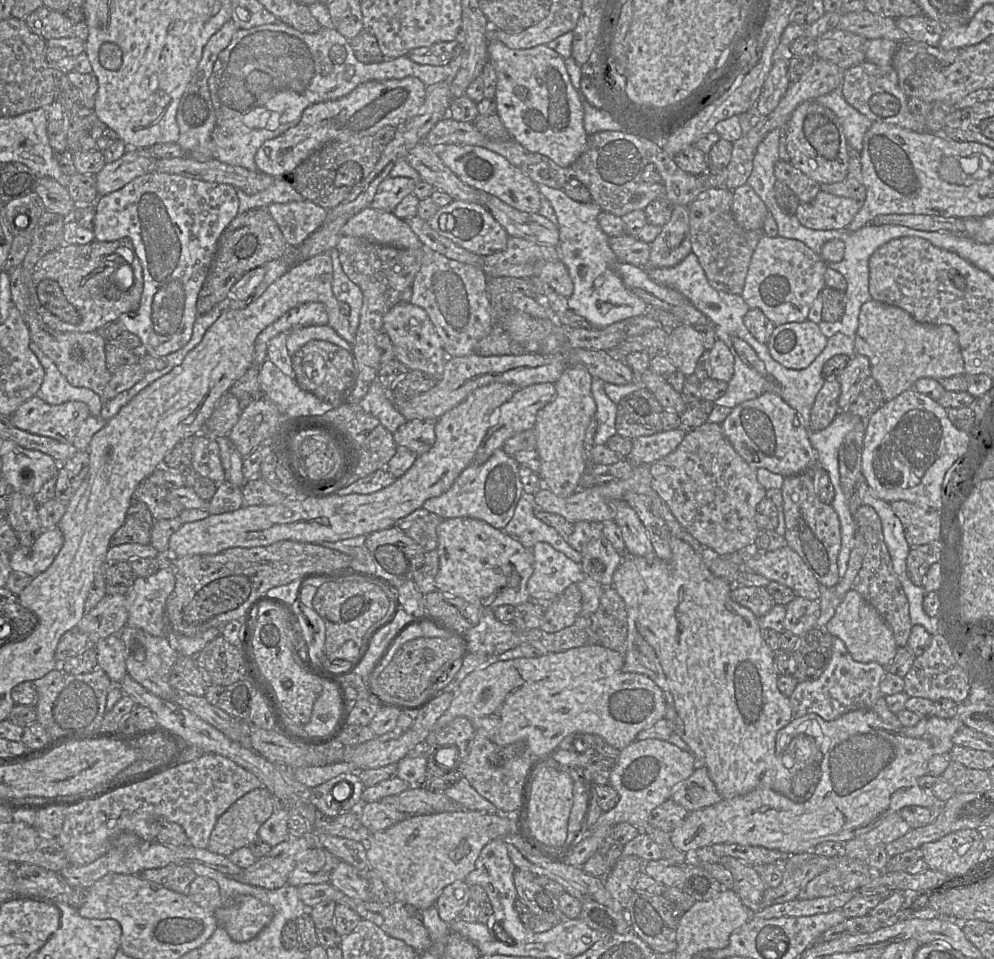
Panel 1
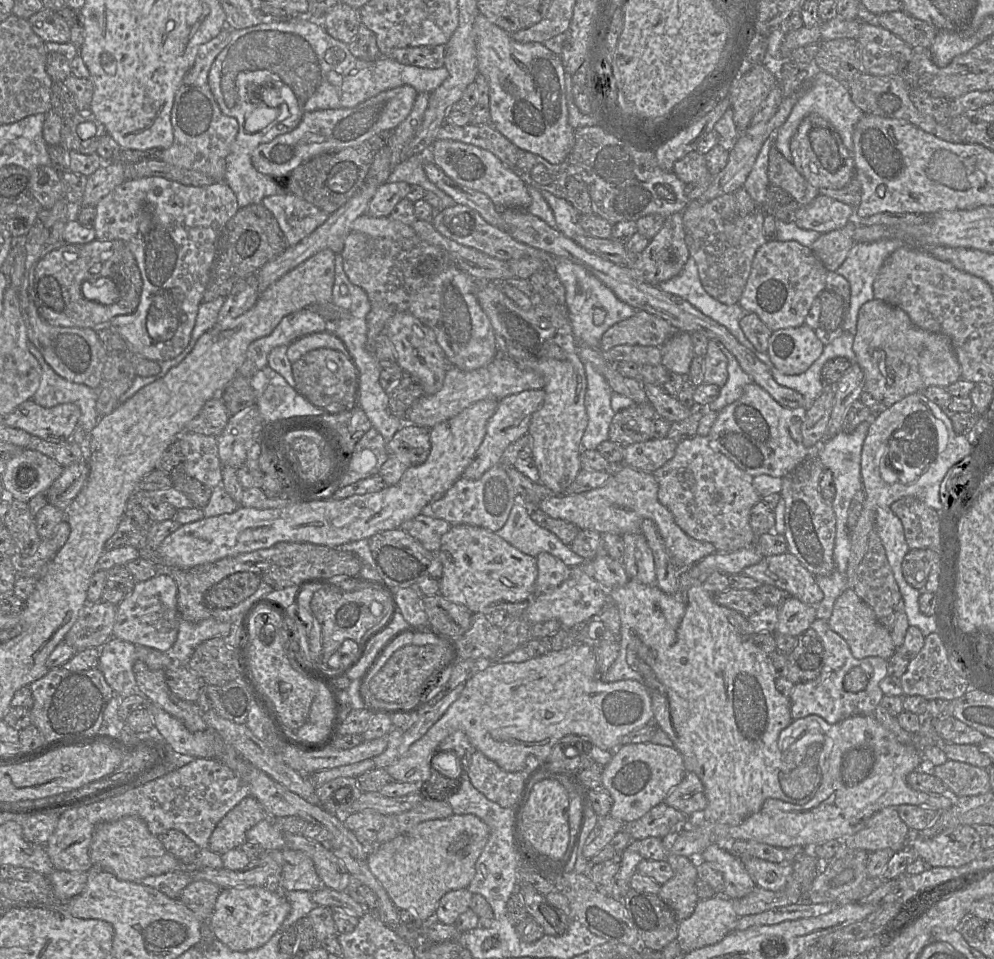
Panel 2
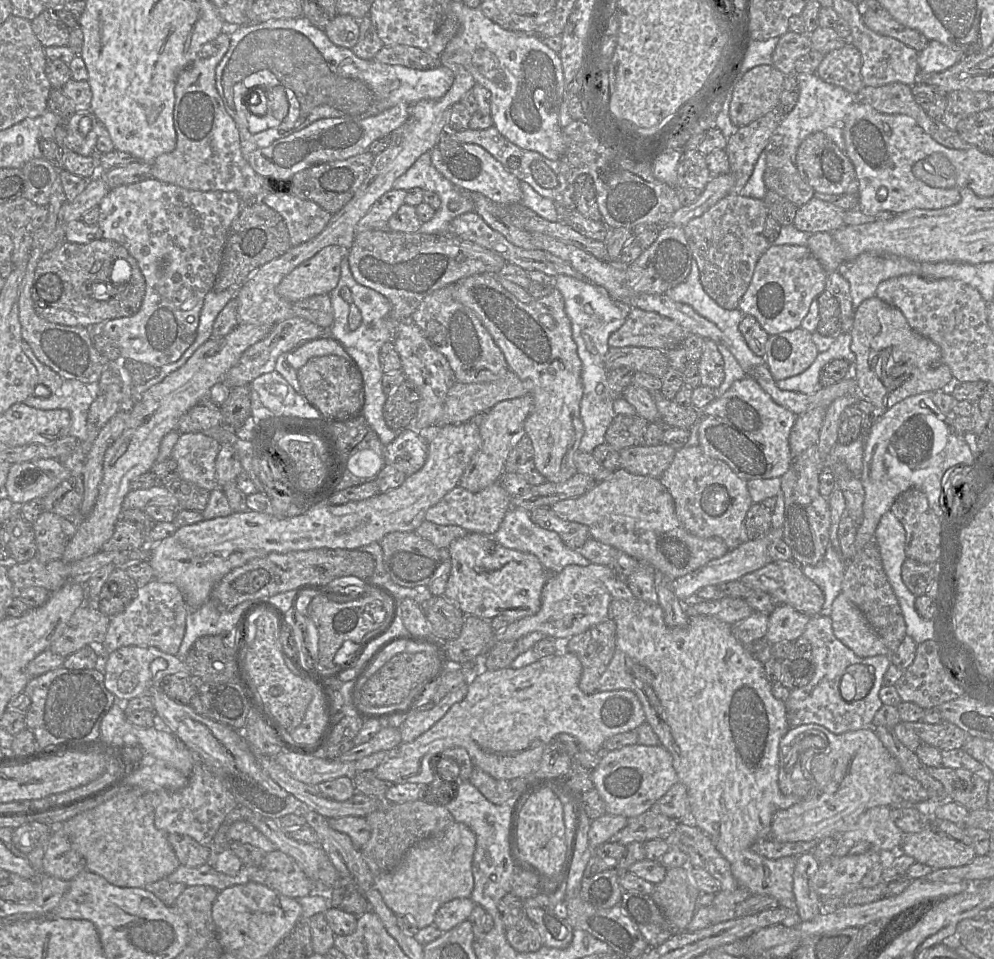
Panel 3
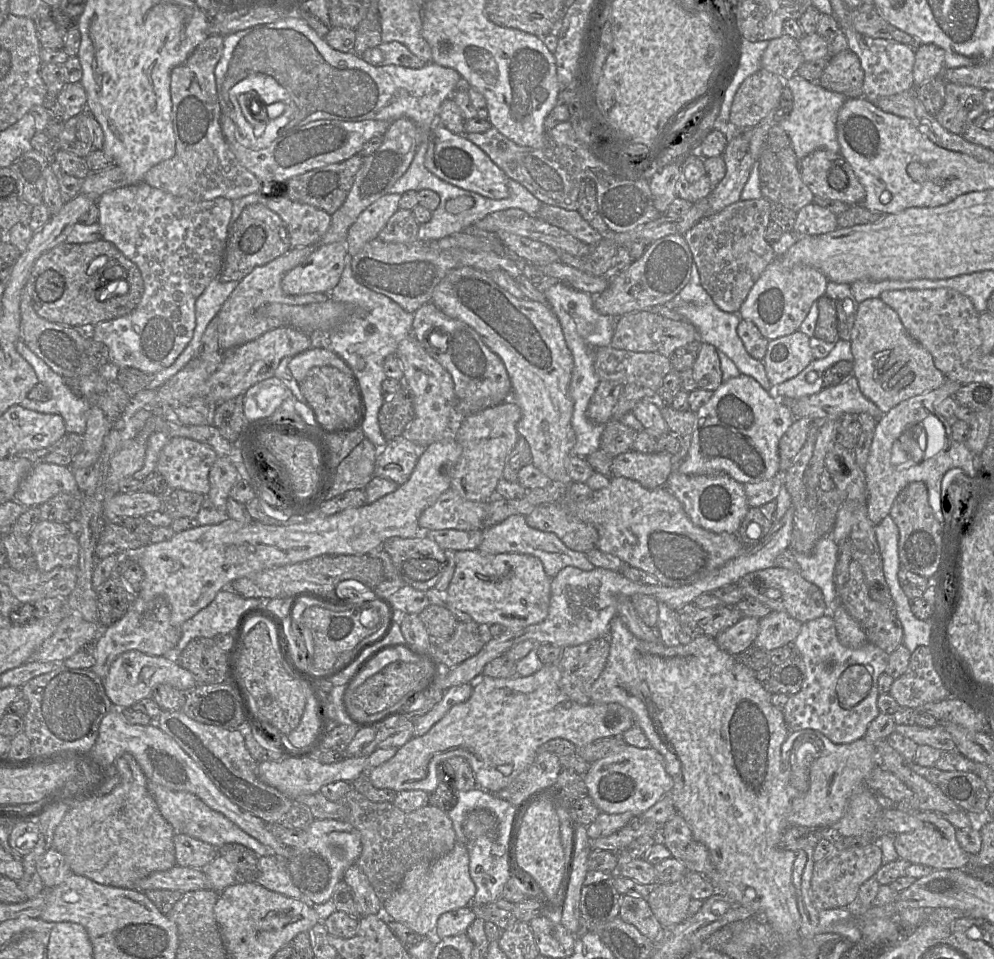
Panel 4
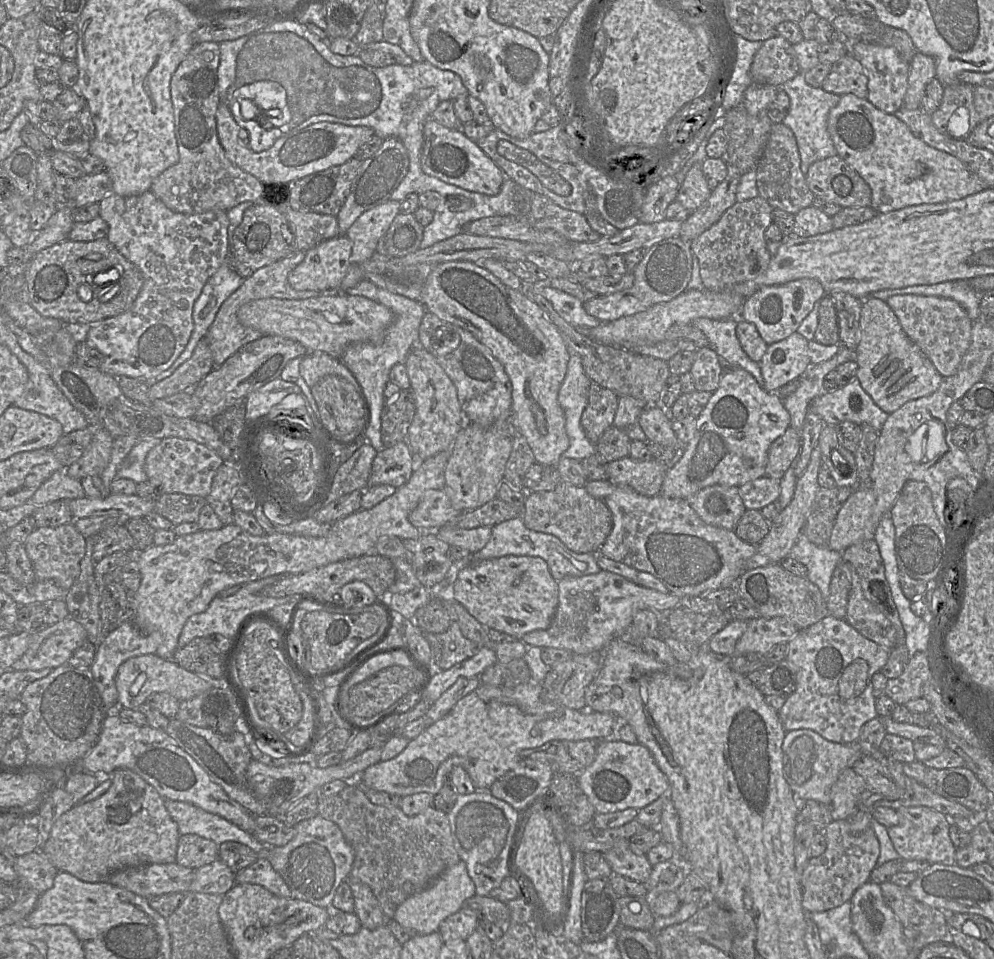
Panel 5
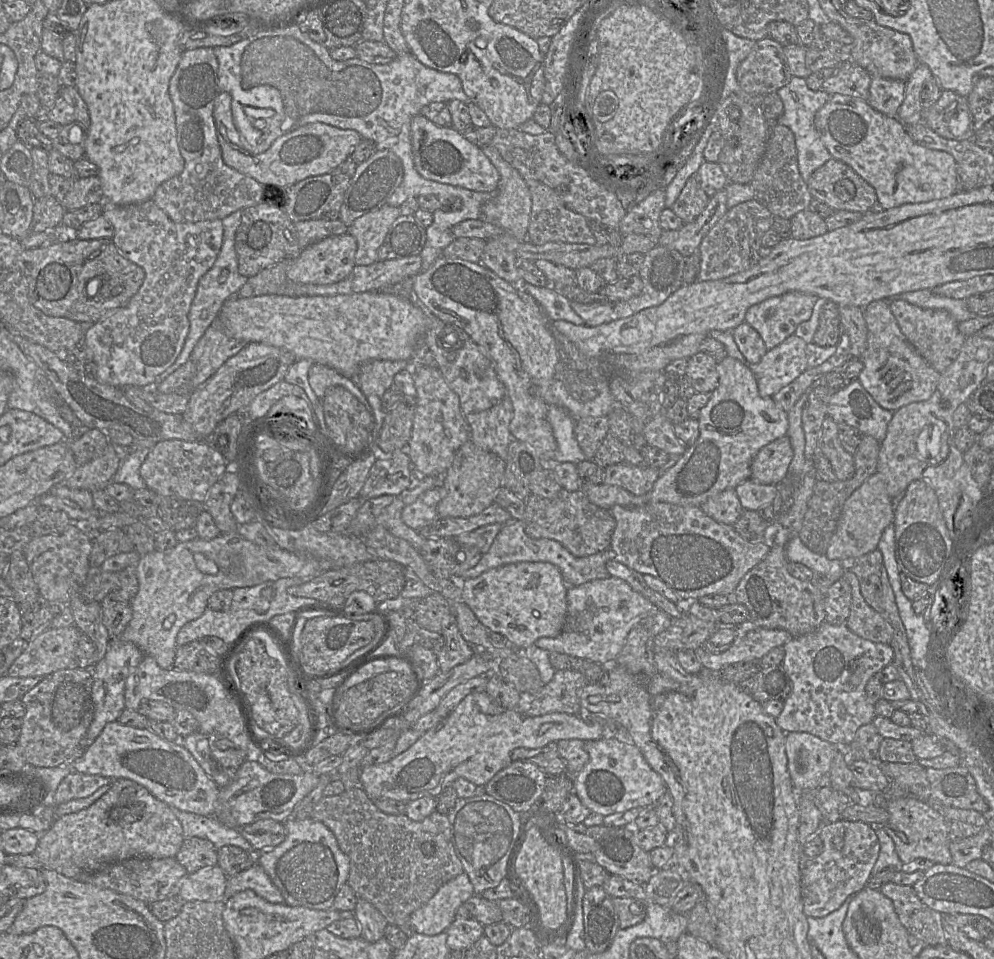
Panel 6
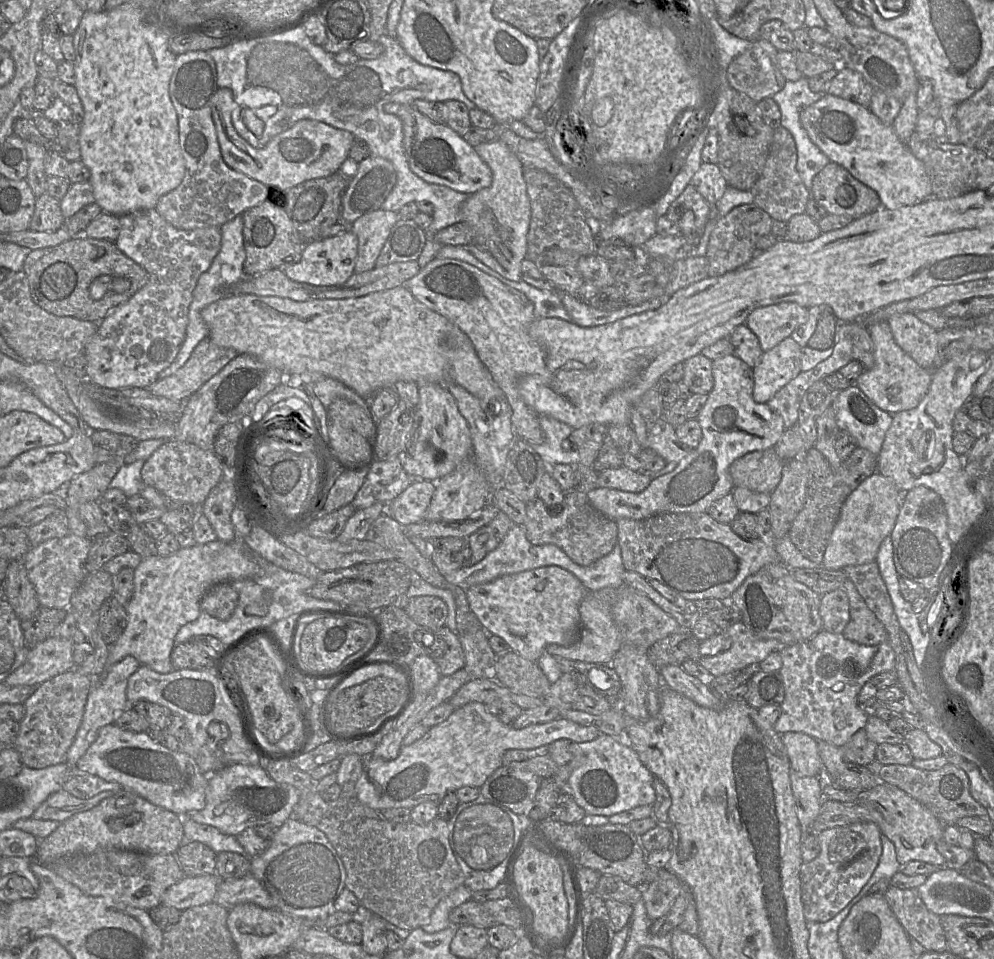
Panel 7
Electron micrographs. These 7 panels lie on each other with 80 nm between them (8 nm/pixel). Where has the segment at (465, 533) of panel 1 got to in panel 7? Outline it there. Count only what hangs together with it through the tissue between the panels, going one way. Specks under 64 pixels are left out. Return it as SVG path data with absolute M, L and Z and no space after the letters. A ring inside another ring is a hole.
M551 565L474 585L466 590L466 597L470 610L486 630L488 637L497 635L503 638L512 651L530 661L537 662L548 645L570 646L578 641L581 631L579 606L588 592L583 583L572 573L560 566Z

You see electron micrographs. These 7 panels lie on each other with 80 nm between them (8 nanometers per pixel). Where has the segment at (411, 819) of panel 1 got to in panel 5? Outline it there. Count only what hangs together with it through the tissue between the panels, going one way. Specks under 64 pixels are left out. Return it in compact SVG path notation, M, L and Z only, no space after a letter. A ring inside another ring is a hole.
M460 860L443 872L429 887L414 894L400 904L393 919L415 935L428 935L437 932L441 922L458 912L463 903L475 895L475 885L467 872L466 863Z

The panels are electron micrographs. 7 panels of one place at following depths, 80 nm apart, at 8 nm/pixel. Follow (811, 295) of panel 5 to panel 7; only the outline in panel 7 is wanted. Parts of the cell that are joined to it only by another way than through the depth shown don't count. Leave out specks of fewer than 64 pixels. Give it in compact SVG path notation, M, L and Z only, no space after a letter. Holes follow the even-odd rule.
M780 302L754 309L745 324L758 337L763 352L791 336L797 326L806 323L809 308L796 302Z

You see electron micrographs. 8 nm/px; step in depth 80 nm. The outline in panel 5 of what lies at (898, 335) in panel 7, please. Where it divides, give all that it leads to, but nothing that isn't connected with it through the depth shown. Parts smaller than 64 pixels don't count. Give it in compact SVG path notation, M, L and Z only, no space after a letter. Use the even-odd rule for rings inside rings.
M894 295L886 302L905 334L929 358L941 376L956 374L971 342L973 321L966 310L955 300L938 296Z

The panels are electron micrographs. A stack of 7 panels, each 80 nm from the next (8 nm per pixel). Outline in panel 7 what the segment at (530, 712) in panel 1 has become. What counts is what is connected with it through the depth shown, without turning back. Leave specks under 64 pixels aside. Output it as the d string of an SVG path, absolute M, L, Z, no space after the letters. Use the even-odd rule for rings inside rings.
M469 702L456 708L445 721L429 728L414 743L402 746L395 759L364 758L355 786L356 797L377 811L399 807L412 809L426 801L438 804L446 794L461 787L480 788L502 766L502 757L507 750L535 749L560 739L583 743L594 740L600 734L595 727L582 726L565 718L515 729L492 715L485 704Z

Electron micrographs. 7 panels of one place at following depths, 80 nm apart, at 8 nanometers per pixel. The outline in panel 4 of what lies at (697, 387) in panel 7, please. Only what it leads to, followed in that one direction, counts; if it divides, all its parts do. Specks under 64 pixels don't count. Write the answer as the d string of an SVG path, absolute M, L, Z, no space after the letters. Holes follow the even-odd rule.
M702 343L698 357L693 364L693 375L698 388L715 391L722 384L722 371L717 349Z

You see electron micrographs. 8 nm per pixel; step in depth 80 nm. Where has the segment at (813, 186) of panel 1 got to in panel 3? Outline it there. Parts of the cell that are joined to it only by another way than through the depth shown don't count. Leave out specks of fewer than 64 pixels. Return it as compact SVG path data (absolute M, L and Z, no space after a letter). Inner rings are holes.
M774 132L765 147L766 167L763 175L767 190L786 198L798 208L815 197L814 189L799 175L783 145L783 137Z

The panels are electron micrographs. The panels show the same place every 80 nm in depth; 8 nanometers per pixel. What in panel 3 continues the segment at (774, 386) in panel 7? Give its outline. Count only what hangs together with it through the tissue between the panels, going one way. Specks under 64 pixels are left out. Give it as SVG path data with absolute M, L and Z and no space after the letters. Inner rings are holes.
M802 327L770 335L765 363L776 381L801 374L819 354L812 333Z

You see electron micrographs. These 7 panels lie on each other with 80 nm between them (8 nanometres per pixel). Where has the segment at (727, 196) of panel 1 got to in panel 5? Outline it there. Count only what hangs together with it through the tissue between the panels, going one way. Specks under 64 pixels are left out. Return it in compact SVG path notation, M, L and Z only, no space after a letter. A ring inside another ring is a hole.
M760 196L736 202L710 228L690 243L697 256L704 287L722 292L733 285L751 280L764 273L772 259L765 240L765 231L772 224L769 203Z

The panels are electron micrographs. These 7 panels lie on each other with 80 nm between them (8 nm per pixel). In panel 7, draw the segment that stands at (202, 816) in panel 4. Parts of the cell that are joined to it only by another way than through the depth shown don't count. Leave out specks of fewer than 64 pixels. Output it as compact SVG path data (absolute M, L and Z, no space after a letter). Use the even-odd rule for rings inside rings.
M182 817L184 842L200 842L210 847L216 854L235 852L246 855L236 836L227 835L217 828L197 823L188 817Z

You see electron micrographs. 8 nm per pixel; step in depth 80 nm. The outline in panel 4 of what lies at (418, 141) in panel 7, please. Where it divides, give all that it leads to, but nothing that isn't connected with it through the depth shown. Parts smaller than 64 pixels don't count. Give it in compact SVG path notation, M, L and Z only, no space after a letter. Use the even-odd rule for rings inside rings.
M436 124L428 135L425 167L441 180L461 189L478 193L484 197L500 200L509 196L509 177L490 157L464 134L455 134Z

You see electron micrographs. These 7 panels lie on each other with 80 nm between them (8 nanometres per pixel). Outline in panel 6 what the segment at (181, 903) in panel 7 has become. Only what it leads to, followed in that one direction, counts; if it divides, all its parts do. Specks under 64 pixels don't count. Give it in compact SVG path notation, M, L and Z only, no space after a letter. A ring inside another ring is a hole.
M218 866L205 867L187 874L178 886L176 896L189 901L223 900L228 876Z

